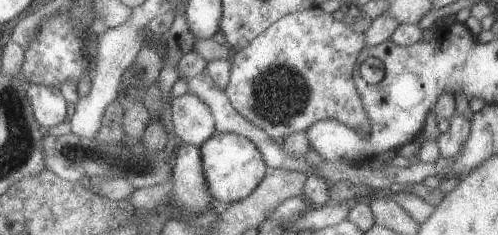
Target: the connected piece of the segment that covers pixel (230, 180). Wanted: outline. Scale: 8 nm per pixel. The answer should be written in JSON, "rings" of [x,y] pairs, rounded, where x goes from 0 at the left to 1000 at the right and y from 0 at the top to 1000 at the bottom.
{"rings":[[[432,566],[400,630],[418,817],[442,877],[458,877],[496,843],[540,728],[518,630],[478,570]]]}

